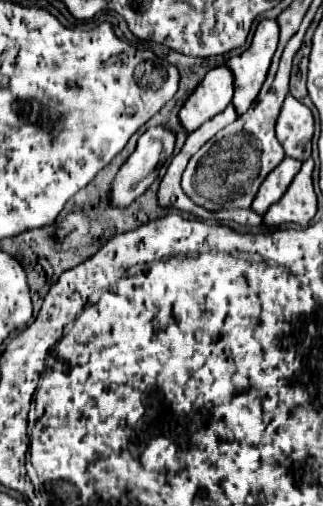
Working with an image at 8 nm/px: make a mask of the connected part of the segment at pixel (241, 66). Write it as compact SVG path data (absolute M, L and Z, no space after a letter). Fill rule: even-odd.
M264 19L258 23L250 47L226 61L226 67L232 71L234 77L232 105L236 109L236 115L246 113L248 107L258 97L276 45L278 45L278 23L274 23L274 19Z

